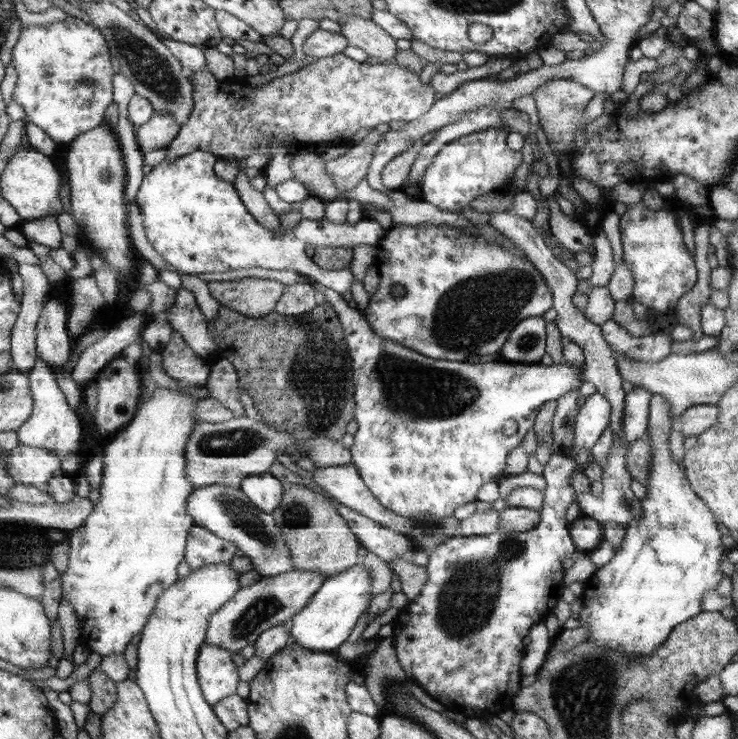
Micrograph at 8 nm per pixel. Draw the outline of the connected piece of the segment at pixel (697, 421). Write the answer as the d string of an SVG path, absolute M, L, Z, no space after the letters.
M696 405L688 408L676 422L676 428L686 437L697 437L717 424L720 418L717 405Z

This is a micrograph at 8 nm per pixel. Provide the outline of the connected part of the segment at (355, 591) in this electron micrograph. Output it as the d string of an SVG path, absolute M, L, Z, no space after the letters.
M360 564L325 577L322 586L311 596L306 606L287 623L292 638L290 642L314 652L336 652L341 644L348 641L359 618L372 602L371 580L371 572Z

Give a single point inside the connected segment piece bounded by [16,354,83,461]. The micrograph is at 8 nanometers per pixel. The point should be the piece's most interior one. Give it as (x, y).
(54, 425)

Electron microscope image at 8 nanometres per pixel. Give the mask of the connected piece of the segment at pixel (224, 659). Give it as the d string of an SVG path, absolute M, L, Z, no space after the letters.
M203 644L202 656L197 656L197 675L202 676L202 688L210 696L210 704L218 704L222 699L236 694L238 688L238 666L232 662L234 651L213 645Z

